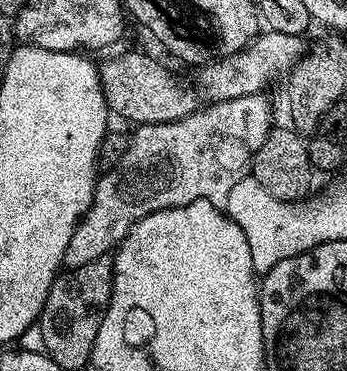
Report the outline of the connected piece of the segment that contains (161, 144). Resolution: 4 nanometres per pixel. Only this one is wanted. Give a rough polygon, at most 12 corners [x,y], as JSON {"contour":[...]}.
{"contour":[[214,106],[138,126],[96,180],[63,263],[150,213],[226,206],[273,128]]}

